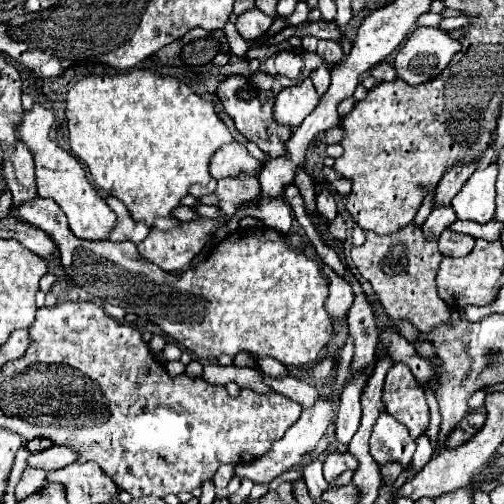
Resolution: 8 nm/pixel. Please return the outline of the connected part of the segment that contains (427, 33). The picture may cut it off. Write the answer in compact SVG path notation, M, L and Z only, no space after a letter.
M417 27L399 47L393 67L405 83L421 85L435 79L457 51L459 41L451 39L439 27Z

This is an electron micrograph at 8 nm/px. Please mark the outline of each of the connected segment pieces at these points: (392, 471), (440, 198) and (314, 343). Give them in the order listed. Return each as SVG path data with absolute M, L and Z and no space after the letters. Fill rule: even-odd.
M391 463L391 465L387 465L387 467L381 467L383 483L393 485L393 483L397 481L397 477L399 477L399 473L401 473L401 471L403 471L403 469L401 469L401 467L395 467L395 463Z
M475 159L475 163L469 163L467 167L459 165L459 167L453 167L451 171L447 171L447 175L443 175L443 179L439 181L439 187L437 187L433 205L449 207L451 205L451 199L461 191L461 187L465 185L465 181L477 169L477 163L479 163L479 159Z
M37 197L31 203L23 203L17 213L35 227L47 231L61 253L61 265L67 277L77 287L83 287L87 293L109 301L111 305L123 307L127 313L137 313L139 317L159 325L167 335L201 359L217 359L221 355L235 357L237 353L245 351L257 359L273 357L287 367L305 367L317 361L319 351L327 345L333 333L333 323L323 307L327 297L327 279L323 277L315 259L293 249L287 237L275 229L237 229L217 243L203 263L187 269L181 275L173 275L141 259L131 241L111 243L79 239L73 235L73 231L69 231L65 213L51 199Z

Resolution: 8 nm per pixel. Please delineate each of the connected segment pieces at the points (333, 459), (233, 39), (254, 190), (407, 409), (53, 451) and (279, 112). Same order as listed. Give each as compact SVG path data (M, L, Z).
M329 453L323 463L323 475L329 483L333 483L347 469L355 471L355 459L349 453Z
M228 22L224 28L224 32L229 43L230 50L239 57L245 57L250 46L248 46L247 41L245 41L238 33L235 25Z
M243 175L219 179L215 195L221 199L219 209L225 213L225 217L233 217L239 203L259 195L259 181L257 177L243 177Z
M395 363L395 367L387 371L383 403L385 411L399 423L403 423L413 439L427 431L429 407L425 401L425 391L423 387L419 387L405 363Z
M51 447L47 451L29 455L27 467L35 467L35 469L43 469L43 471L55 471L55 469L63 469L63 467L71 465L73 461L75 461L75 451L71 451L69 447Z
M307 77L301 83L279 91L273 105L273 119L279 125L287 125L295 129L317 107L317 103L319 103L319 95L315 93L311 79Z

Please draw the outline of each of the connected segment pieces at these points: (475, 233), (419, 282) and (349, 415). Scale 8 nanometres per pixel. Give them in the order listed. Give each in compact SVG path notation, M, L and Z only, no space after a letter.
M491 219L489 223L485 225L477 225L473 221L453 221L447 229L455 231L455 233L467 233L471 237L479 237L479 239L485 239L485 241L497 241L499 239L499 233L503 231L503 225L495 219Z
M409 223L401 231L395 231L395 235L371 235L371 233L365 233L365 235L367 235L365 245L353 247L351 259L353 259L355 267L359 269L359 273L371 283L373 293L375 293L377 301L381 303L383 311L393 319L399 319L399 317L409 319L423 333L429 333L435 327L441 327L443 323L447 323L451 317L451 309L439 299L437 287L435 287L435 275L443 261L443 255L437 249L437 241L423 239L421 227L417 227L413 223Z
M375 363L371 365L371 369L363 369L361 375L357 373L355 379L351 379L351 383L347 383L339 395L339 409L337 409L337 419L335 419L335 435L337 435L337 441L347 445L351 441L351 437L355 435L357 427L359 427L359 421L361 421L361 393L363 393L363 387L367 385L367 379L371 377L373 373L373 367Z

